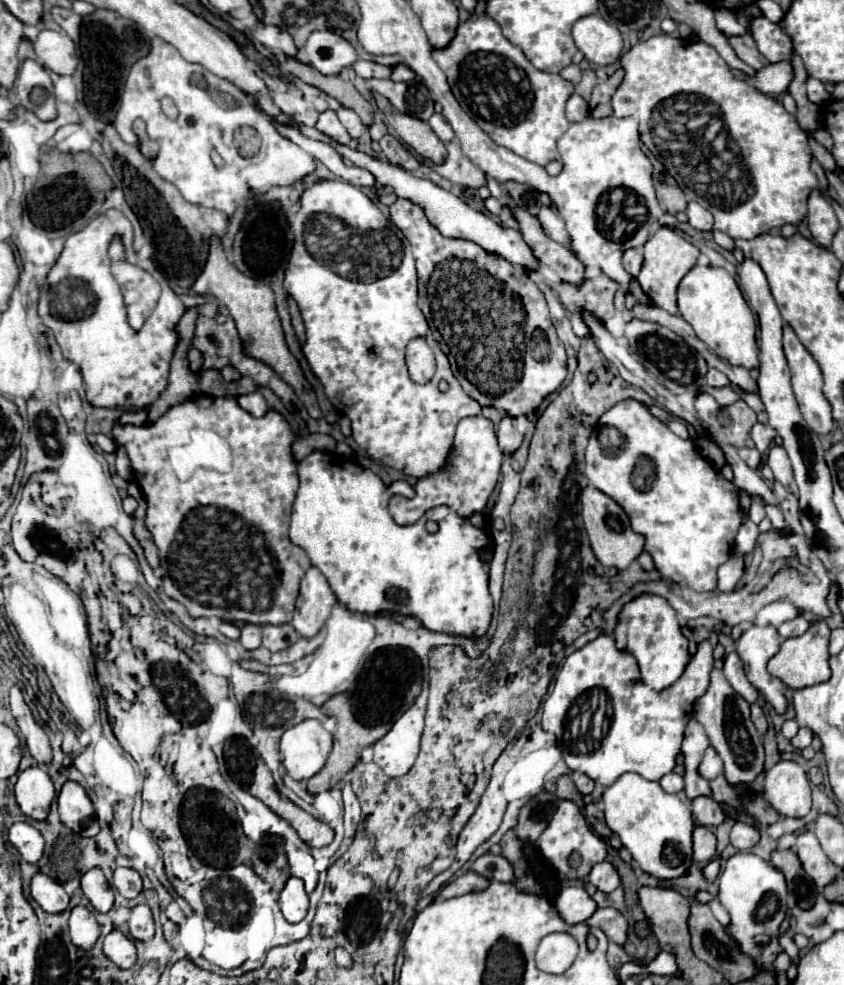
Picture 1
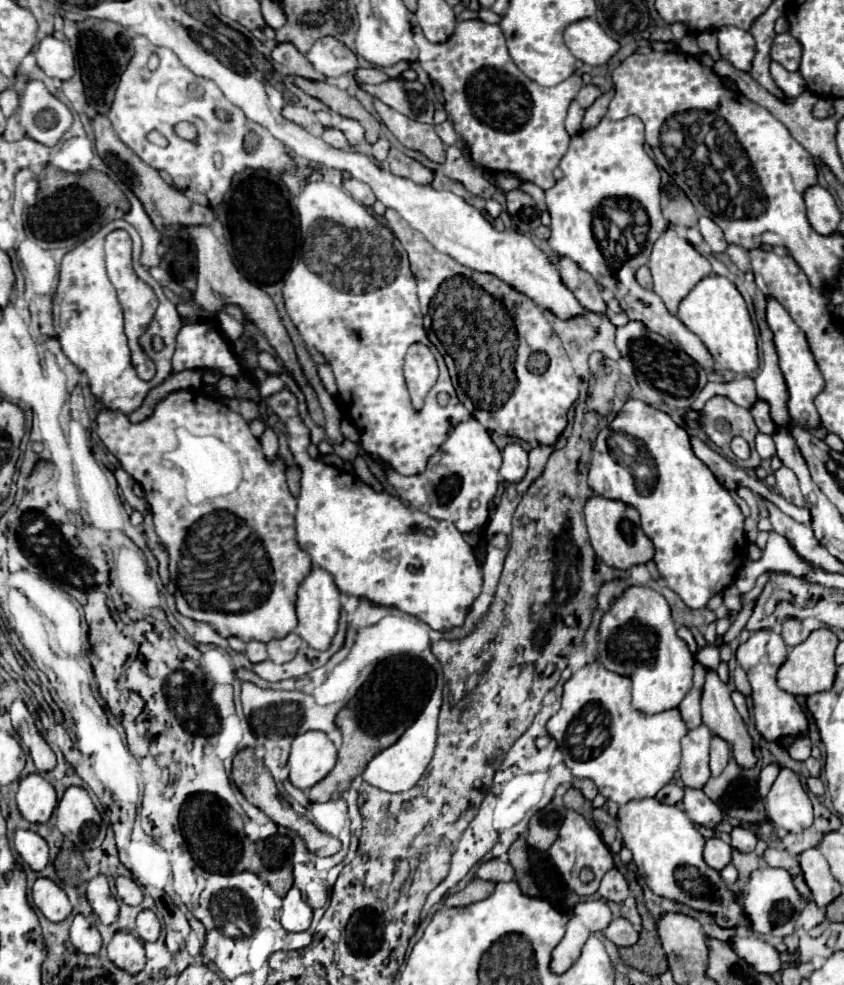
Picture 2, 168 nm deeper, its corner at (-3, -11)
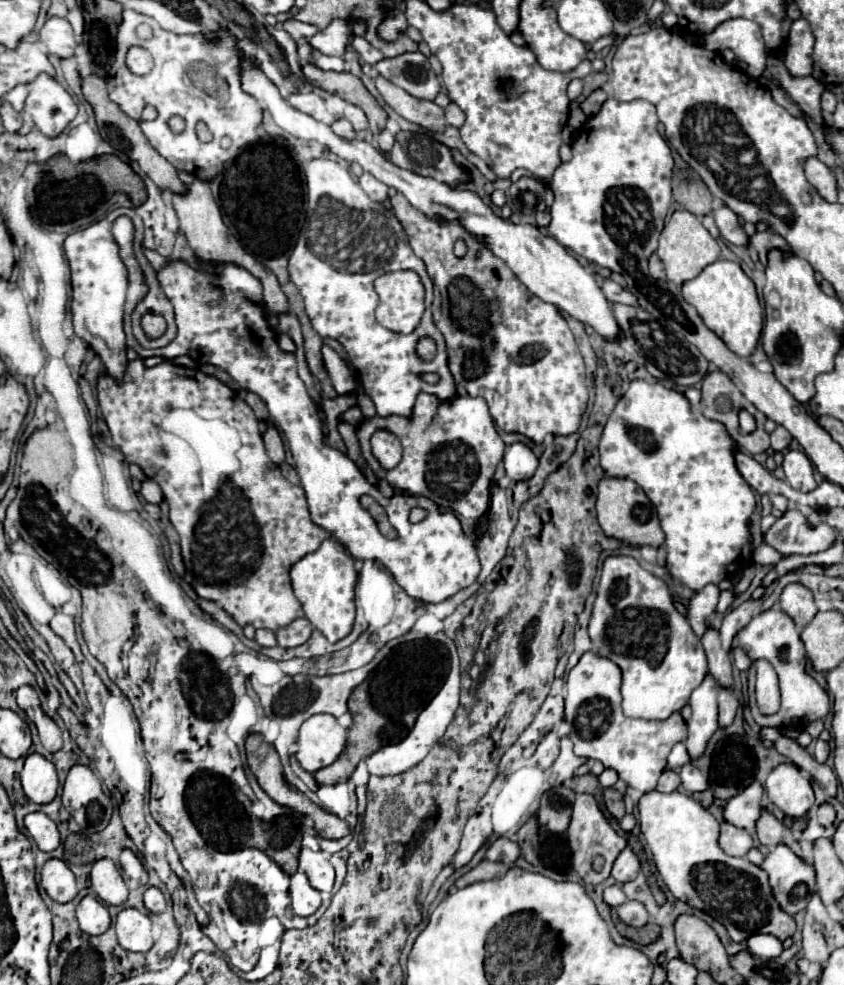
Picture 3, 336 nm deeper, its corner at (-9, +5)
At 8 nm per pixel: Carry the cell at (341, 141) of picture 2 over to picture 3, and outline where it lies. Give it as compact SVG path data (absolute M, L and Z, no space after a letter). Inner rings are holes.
M344 118L336 120L336 122L332 124L332 130L334 130L338 136L342 136L342 138L356 138L356 130L354 130L352 124L350 124L348 120L344 120Z

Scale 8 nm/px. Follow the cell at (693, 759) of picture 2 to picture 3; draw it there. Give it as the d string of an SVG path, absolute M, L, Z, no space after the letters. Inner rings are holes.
M710 674L690 696L692 716L688 720L686 748L692 760L706 752L710 736L718 730L718 686Z

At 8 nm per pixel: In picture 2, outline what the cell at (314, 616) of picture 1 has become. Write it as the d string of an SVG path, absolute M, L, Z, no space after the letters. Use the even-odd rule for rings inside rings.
M314 568L298 586L296 592L296 614L298 614L298 626L296 632L302 640L306 640L314 650L328 650L330 642L338 630L338 618L340 618L340 592L330 576L330 572L322 568Z

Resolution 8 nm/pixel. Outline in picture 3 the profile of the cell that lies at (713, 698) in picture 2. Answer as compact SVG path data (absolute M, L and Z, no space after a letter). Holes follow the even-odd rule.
M706 630L706 634L702 636L702 646L704 646L706 658L708 658L708 672L714 676L718 686L720 688L732 688L732 684L734 684L732 660L730 660L730 654L722 650L720 640L718 640L718 632Z

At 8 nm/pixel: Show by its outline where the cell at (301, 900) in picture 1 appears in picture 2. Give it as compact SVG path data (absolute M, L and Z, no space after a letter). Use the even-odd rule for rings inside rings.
M290 888L282 904L282 926L288 932L302 932L312 922L312 908L302 900L298 888Z

